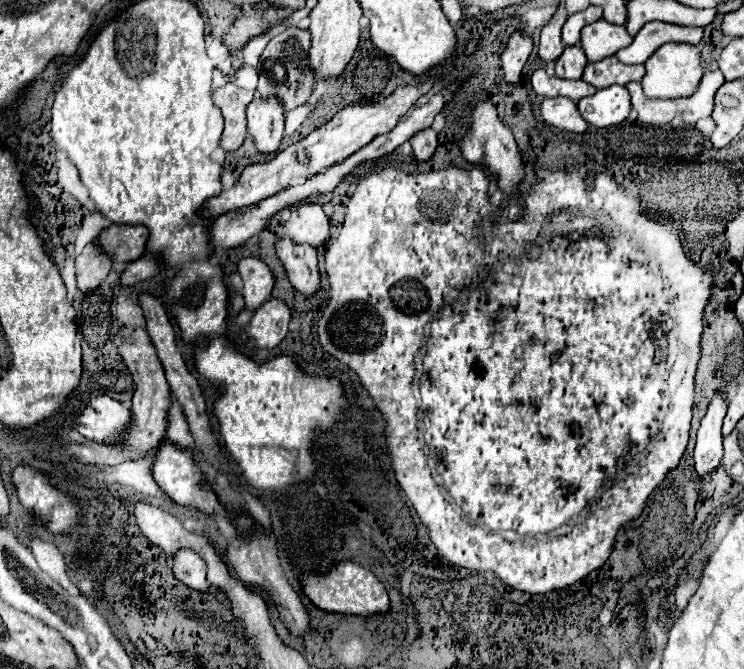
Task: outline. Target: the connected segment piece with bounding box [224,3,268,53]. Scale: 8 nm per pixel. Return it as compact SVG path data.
M260 3L260 7L254 7L254 13L252 13L250 17L238 17L238 19L234 21L234 25L230 27L230 35L228 35L226 41L224 41L224 45L226 45L232 53L240 51L254 35L262 33L262 31L268 27L268 23L262 23L262 19L260 19L260 15L262 15L266 9L268 9L268 5L266 5L266 3Z

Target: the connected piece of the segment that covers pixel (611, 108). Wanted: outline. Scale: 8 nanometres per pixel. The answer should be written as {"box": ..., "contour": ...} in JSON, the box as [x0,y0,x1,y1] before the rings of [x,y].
{"box":[578,85,630,127],"contour":[[[612,85],[578,101],[580,115],[592,127],[610,127],[622,123],[630,113],[630,95],[626,87]]]}

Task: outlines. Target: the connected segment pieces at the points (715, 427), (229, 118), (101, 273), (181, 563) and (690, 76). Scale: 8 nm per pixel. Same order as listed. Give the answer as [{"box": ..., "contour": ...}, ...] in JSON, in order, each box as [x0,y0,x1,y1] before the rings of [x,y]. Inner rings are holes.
[{"box":[694,389,728,475],"contour":[[[718,389],[712,395],[712,401],[708,405],[708,411],[700,423],[698,429],[698,439],[694,447],[694,467],[698,475],[710,473],[722,459],[722,421],[726,415],[728,399],[722,389]]]},{"box":[212,83,254,151],"contour":[[[226,83],[212,93],[212,101],[220,107],[224,117],[224,133],[222,133],[222,149],[236,151],[246,137],[246,105],[252,101],[254,93],[236,87],[234,83]]]},{"box":[76,241,112,293],"contour":[[[94,241],[88,243],[84,247],[84,251],[76,257],[76,281],[78,281],[78,289],[82,293],[90,293],[94,291],[110,273],[112,269],[112,261],[108,255],[104,255]]]},{"box":[172,551,208,591],"contour":[[[180,551],[174,555],[172,561],[172,571],[178,581],[184,585],[196,589],[196,591],[208,591],[208,581],[206,581],[206,567],[200,555],[194,551]]]},{"box":[640,43,702,99],"contour":[[[668,43],[662,45],[656,53],[650,55],[650,59],[644,63],[646,75],[640,81],[644,95],[652,99],[676,99],[692,95],[702,79],[700,69],[700,47],[698,45],[686,45],[686,43]]]}]

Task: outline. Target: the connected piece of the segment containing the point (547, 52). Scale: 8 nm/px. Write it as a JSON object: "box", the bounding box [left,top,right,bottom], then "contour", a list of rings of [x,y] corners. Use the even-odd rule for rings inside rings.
{"box":[538,1,566,61],"contour":[[[560,1],[556,13],[552,15],[552,19],[544,25],[542,29],[542,35],[540,35],[540,43],[538,43],[538,55],[542,57],[542,61],[554,61],[560,57],[560,51],[564,51],[564,43],[560,39],[560,31],[562,31],[562,25],[566,21],[566,7],[564,7],[564,1]]]}

